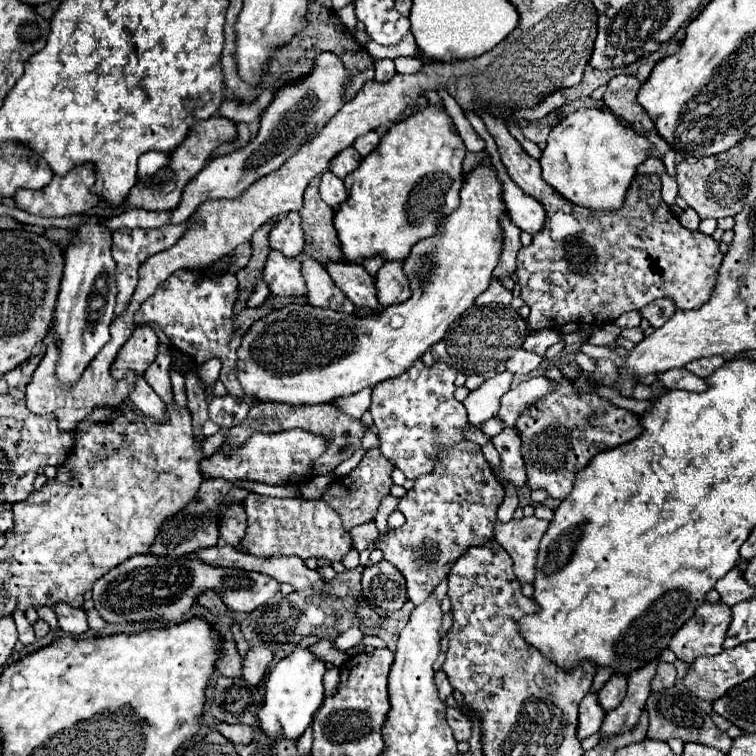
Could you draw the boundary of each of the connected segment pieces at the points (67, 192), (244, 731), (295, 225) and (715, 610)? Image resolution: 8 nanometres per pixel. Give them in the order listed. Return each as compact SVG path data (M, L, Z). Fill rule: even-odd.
M80 165L64 177L54 175L52 181L40 191L34 191L34 189L16 191L14 201L16 201L16 207L20 207L22 211L32 215L42 215L42 217L66 217L66 215L80 215L80 213L86 215L102 203L102 197L92 191L94 181L96 181L94 165Z
M220 723L218 731L228 737L234 745L248 745L252 741L252 733L254 729L250 725L228 725L228 723Z
M286 213L272 221L272 229L268 233L270 247L280 251L286 257L298 257L304 249L304 235L300 227L298 213Z
M702 603L696 613L680 627L680 631L676 631L670 641L670 649L680 661L688 665L702 655L716 655L724 649L728 625L730 607L726 603Z

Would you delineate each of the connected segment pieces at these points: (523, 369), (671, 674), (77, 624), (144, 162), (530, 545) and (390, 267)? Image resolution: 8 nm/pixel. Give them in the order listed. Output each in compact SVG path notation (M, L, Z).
M516 351L516 355L512 355L506 363L506 369L512 371L512 373L522 373L522 375L528 375L532 371L536 371L540 367L540 363L544 361L542 355L538 353L530 353L530 351Z
M660 663L656 677L652 679L652 691L662 691L662 689L670 689L674 685L676 679L676 669L672 663Z
M56 603L54 613L58 617L58 625L68 633L84 633L88 629L86 613L80 607L72 607L68 603Z
M160 151L144 153L138 159L138 175L152 175L152 171L158 171L164 163L168 163L168 153L160 153Z
M524 517L520 521L512 519L508 523L496 523L496 541L508 551L508 555L514 561L514 575L518 577L518 581L522 585L532 585L534 583L534 575L536 575L536 557L538 557L538 545L542 535L548 529L548 521L538 519L538 517Z
M386 261L376 275L376 289L382 307L404 303L410 299L410 283L404 273L404 265L400 261Z

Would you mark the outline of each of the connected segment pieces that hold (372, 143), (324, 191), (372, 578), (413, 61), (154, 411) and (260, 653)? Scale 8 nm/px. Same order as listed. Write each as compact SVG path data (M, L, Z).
M370 131L370 133L362 135L360 139L356 139L354 149L356 149L362 157L366 157L368 153L372 153L372 149L376 149L376 145L378 145L378 143L380 143L380 135L378 135L376 131Z
M332 171L322 175L320 181L320 197L332 207L336 209L342 201L346 201L346 187L342 183L342 179L338 179Z
M388 561L368 565L362 573L362 595L384 611L398 611L406 603L406 579Z
M398 57L394 59L396 71L402 74L412 74L419 71L422 67L422 61L415 57Z
M136 375L136 381L130 389L130 399L134 401L134 405L148 417L156 419L156 421L164 421L166 419L166 405L162 403L162 399L154 393L154 389L148 385L148 381L142 375Z
M252 647L248 651L248 655L246 655L246 659L242 661L242 677L248 683L258 685L264 679L272 659L274 659L274 653L270 649L266 649L266 647Z

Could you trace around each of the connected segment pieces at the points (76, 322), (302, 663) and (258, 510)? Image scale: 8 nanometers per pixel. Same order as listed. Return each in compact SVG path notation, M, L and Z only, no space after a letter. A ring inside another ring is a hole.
M96 219L78 227L78 237L66 253L64 277L60 285L58 305L56 305L56 339L60 343L60 361L56 375L62 379L64 387L70 387L80 379L86 365L96 357L96 353L108 343L108 327L114 319L116 305L116 267L110 255L112 233L96 223Z
M296 647L288 657L278 661L266 677L264 707L258 715L262 731L266 735L284 733L290 739L298 739L324 701L324 673L326 661L318 659L308 647Z
M252 493L244 501L244 511L248 515L248 535L244 537L240 549L256 557L298 555L300 559L324 557L328 561L340 561L352 551L352 537L348 531L344 531L340 515L322 499L272 499Z

